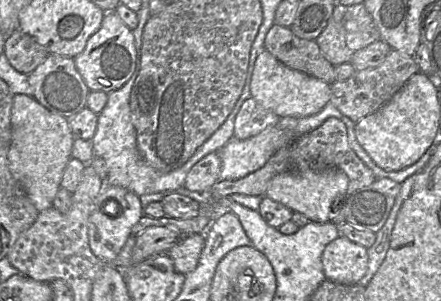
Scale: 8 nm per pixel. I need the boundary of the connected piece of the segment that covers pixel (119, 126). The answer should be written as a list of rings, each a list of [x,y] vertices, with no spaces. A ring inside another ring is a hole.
[[[134,37],[134,44],[136,48],[136,61],[132,76],[122,87],[108,94],[106,105],[98,114],[96,132],[91,139],[93,157],[99,157],[105,161],[108,170],[107,176],[103,180],[105,185],[123,187],[135,193],[139,197],[159,192],[177,192],[180,187],[183,187],[188,172],[201,158],[212,152],[219,151],[228,142],[228,140],[234,136],[235,117],[243,102],[251,96],[250,81],[254,63],[249,63],[246,81],[241,95],[236,101],[232,111],[220,127],[213,132],[213,134],[195,151],[184,165],[170,172],[160,172],[148,165],[140,155],[137,148],[136,131],[130,117],[130,94],[138,75],[136,74],[136,68],[138,65],[136,37]]]

